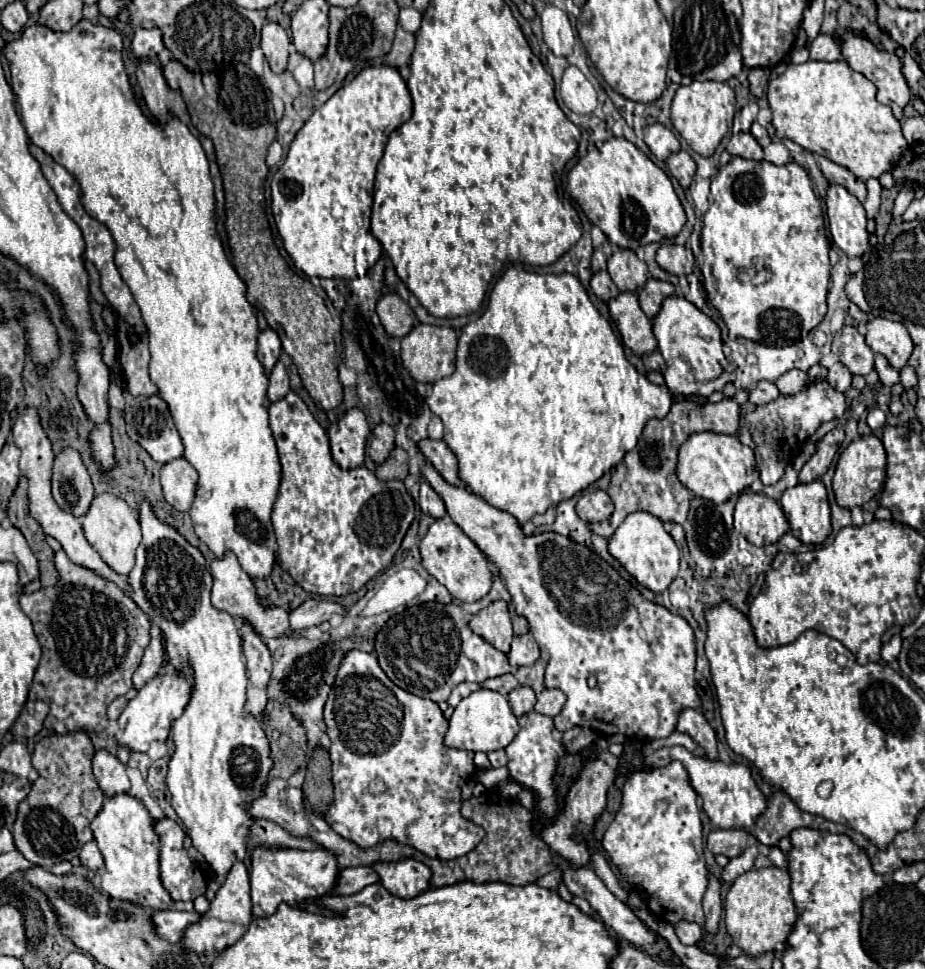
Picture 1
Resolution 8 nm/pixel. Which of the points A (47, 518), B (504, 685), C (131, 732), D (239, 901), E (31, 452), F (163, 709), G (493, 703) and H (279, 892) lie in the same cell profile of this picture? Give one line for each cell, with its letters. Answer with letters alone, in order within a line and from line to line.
A E
B
C F
D
G
H

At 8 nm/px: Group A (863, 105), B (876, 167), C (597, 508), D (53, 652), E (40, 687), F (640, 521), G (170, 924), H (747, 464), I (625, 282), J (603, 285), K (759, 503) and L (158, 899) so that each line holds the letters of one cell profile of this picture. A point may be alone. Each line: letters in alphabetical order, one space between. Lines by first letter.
A B
C
D E
F
G
H
I
J
K
L

